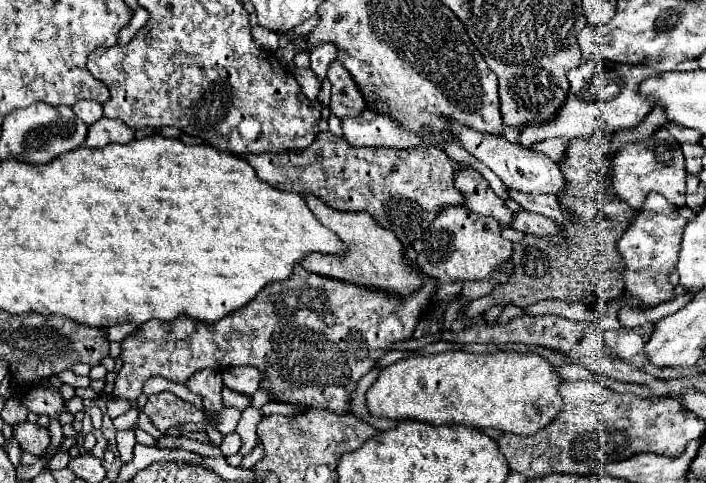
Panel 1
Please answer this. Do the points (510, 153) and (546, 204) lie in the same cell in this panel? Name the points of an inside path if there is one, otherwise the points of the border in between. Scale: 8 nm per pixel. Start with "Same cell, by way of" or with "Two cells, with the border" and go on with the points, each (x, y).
Two cells, with the border (509, 190), (517, 190), (528, 194), (544, 193), (557, 195)

